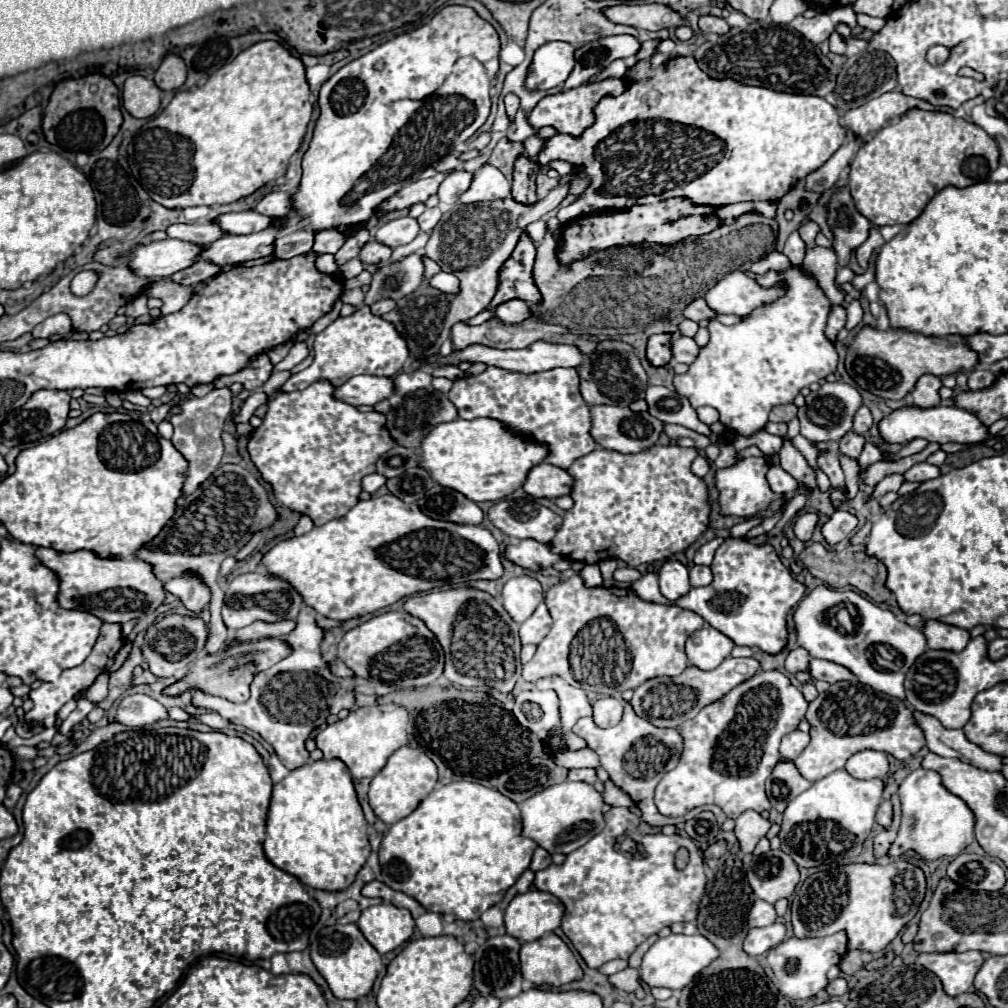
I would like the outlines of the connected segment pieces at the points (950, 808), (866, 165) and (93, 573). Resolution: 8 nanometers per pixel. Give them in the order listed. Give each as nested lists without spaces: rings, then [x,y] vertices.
[[[926,768],[910,772],[900,784],[898,796],[902,802],[902,824],[890,848],[890,856],[898,858],[906,850],[914,850],[926,860],[936,860],[940,856],[958,856],[974,842],[974,812],[962,798],[944,788],[938,772]]]
[[[910,108],[856,152],[848,186],[854,204],[872,224],[908,224],[920,216],[930,198],[942,188],[966,188],[984,182],[996,166],[998,144],[980,126],[948,112]]]
[[[36,548],[34,556],[56,574],[56,578],[58,578],[58,604],[64,610],[84,610],[84,612],[98,616],[104,622],[126,624],[134,618],[142,618],[144,614],[154,612],[164,602],[166,592],[162,588],[162,582],[158,578],[154,578],[154,574],[150,574],[150,566],[146,566],[146,562],[138,562],[136,558],[128,558],[128,560],[98,558],[96,554],[90,554],[88,550],[62,554],[62,552],[56,552],[50,548]]]

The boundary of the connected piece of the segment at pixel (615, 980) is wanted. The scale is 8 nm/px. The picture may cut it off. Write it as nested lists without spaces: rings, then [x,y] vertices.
[[[626,968],[626,970],[622,970],[622,972],[616,972],[616,974],[612,974],[608,980],[610,980],[610,984],[612,984],[614,988],[624,990],[624,992],[628,992],[628,994],[634,994],[634,996],[640,998],[640,1000],[646,996],[646,992],[642,990],[642,984],[640,984],[640,974],[638,974],[638,970],[634,970],[634,968]]]

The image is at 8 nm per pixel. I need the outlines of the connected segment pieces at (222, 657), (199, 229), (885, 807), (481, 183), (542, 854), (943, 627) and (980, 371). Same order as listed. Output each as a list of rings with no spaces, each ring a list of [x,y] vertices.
[[[258,638],[258,640],[248,640],[248,642],[228,640],[224,644],[224,648],[218,650],[216,654],[204,654],[204,656],[196,658],[190,664],[188,672],[182,676],[182,680],[166,686],[162,690],[162,694],[180,696],[186,690],[202,690],[206,694],[220,696],[220,698],[226,698],[230,702],[244,702],[250,696],[248,690],[250,690],[252,678],[258,672],[268,670],[270,666],[284,660],[290,652],[292,652],[290,644],[286,640],[282,640],[282,638]]]
[[[194,222],[194,224],[170,224],[166,228],[168,238],[178,238],[192,244],[214,242],[214,238],[222,236],[222,230],[214,226],[214,222]]]
[[[890,800],[882,802],[880,808],[878,808],[878,812],[876,812],[876,822],[882,824],[884,828],[890,828],[892,816],[894,816],[894,812],[892,812],[892,802],[890,802]]]
[[[482,164],[470,182],[470,188],[460,196],[462,202],[492,202],[494,198],[510,196],[512,182],[494,168],[492,164]]]
[[[536,848],[530,868],[532,868],[534,872],[538,872],[538,870],[544,870],[546,866],[550,866],[550,864],[552,864],[552,856],[550,856],[546,850],[542,850],[542,848]]]
[[[926,620],[922,634],[926,636],[928,648],[934,648],[934,650],[964,650],[966,642],[970,640],[968,630],[956,628],[938,620]]]
[[[976,366],[968,374],[968,382],[970,382],[970,390],[982,390],[990,386],[990,382],[994,382],[994,374],[990,370],[984,370],[984,366]]]

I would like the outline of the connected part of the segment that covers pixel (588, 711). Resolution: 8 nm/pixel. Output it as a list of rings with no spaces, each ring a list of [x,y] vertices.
[[[548,676],[536,682],[536,688],[540,690],[556,690],[558,698],[560,698],[560,716],[562,716],[562,730],[566,730],[566,734],[570,736],[570,748],[582,748],[584,740],[580,740],[578,736],[572,734],[572,726],[578,718],[584,716],[592,716],[592,704],[588,702],[588,696],[582,688],[574,688],[570,686],[566,680],[562,680],[560,676]]]

